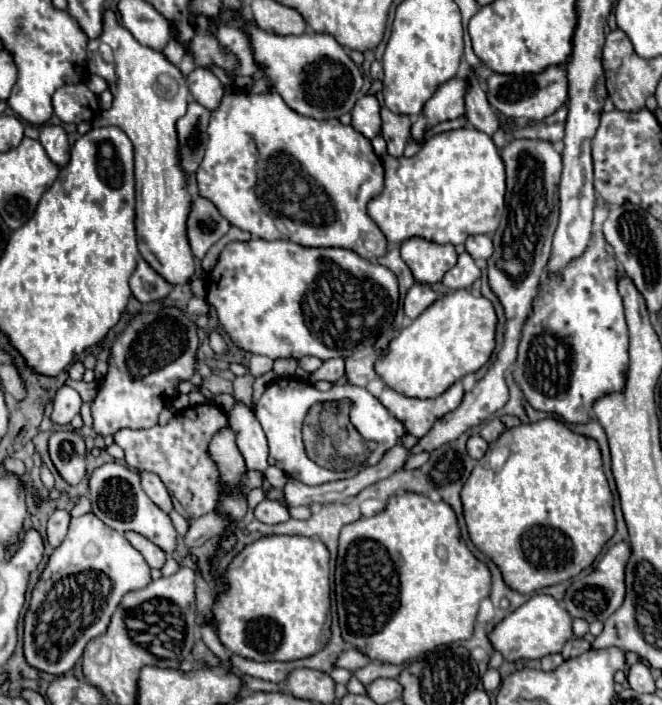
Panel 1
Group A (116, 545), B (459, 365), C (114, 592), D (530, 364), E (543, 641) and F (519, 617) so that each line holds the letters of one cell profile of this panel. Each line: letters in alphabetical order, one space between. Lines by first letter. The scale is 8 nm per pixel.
A C
B
D
E F

